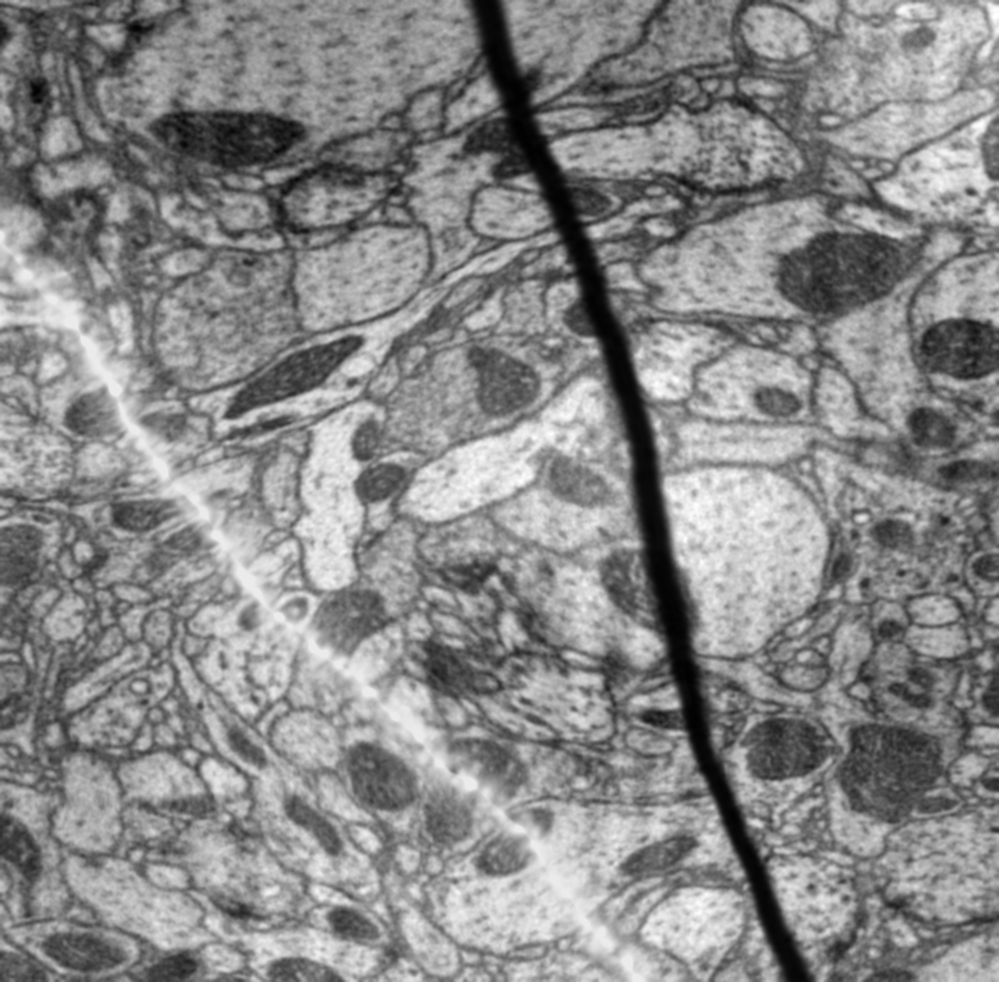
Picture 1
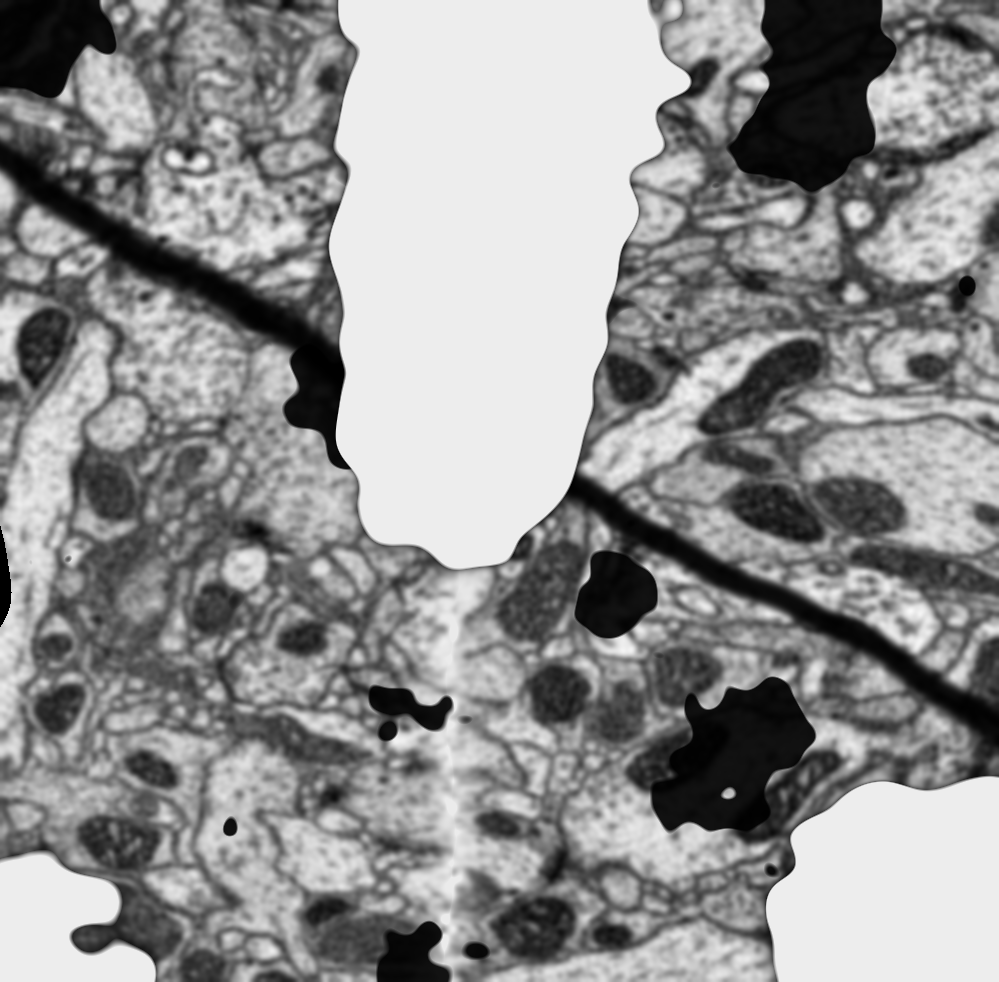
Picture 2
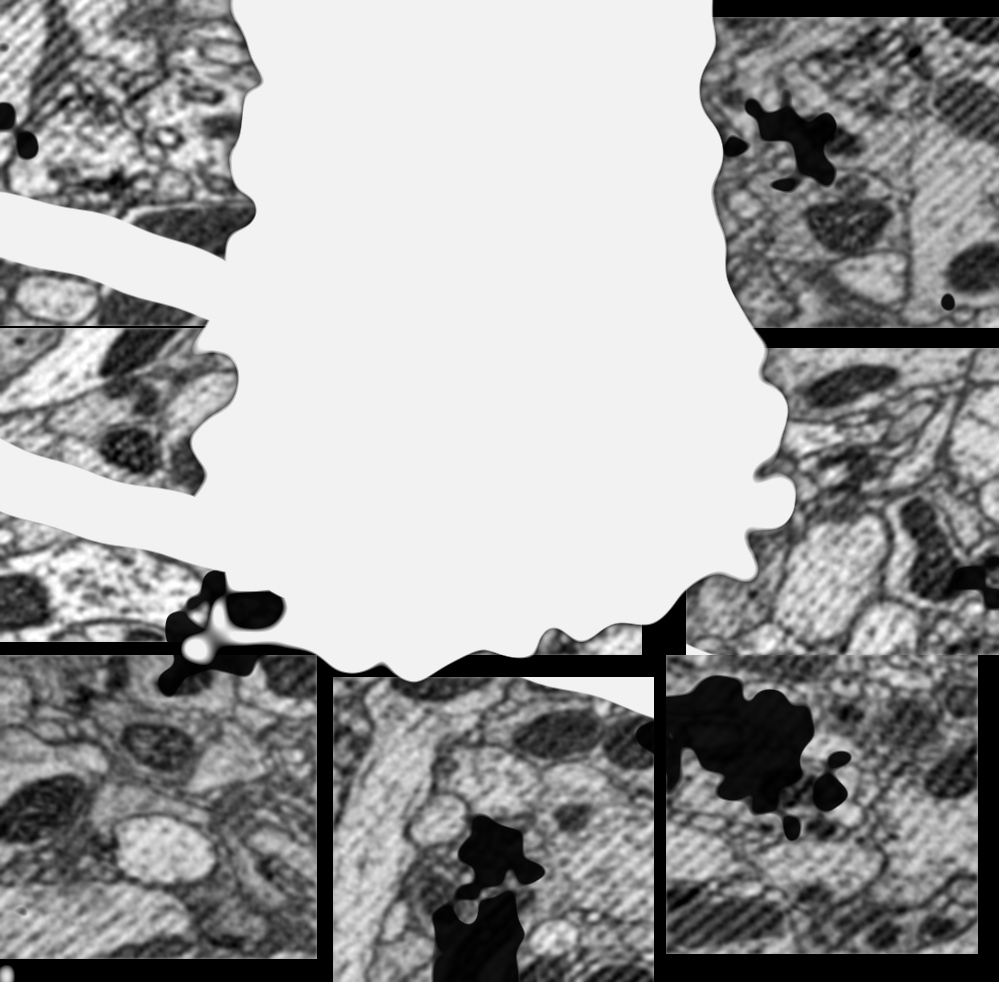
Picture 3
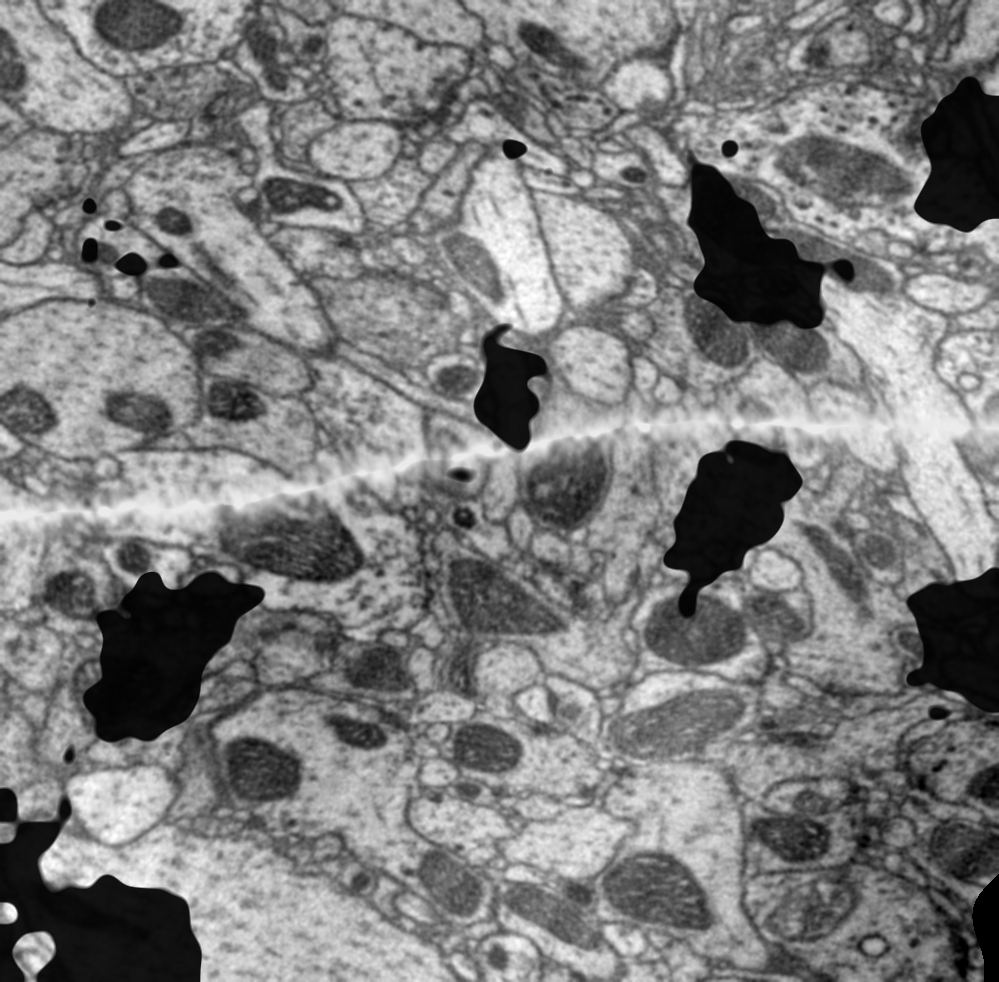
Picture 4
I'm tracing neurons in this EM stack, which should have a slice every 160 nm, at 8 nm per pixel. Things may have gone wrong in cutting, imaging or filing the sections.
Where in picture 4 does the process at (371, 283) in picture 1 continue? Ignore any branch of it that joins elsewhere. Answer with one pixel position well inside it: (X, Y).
(588, 249)

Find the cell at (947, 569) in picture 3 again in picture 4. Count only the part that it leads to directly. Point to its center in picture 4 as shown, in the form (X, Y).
(438, 210)

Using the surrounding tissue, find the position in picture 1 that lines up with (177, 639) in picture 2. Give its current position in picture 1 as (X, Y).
(10, 680)

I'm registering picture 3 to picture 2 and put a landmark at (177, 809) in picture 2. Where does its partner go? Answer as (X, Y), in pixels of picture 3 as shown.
(889, 193)

